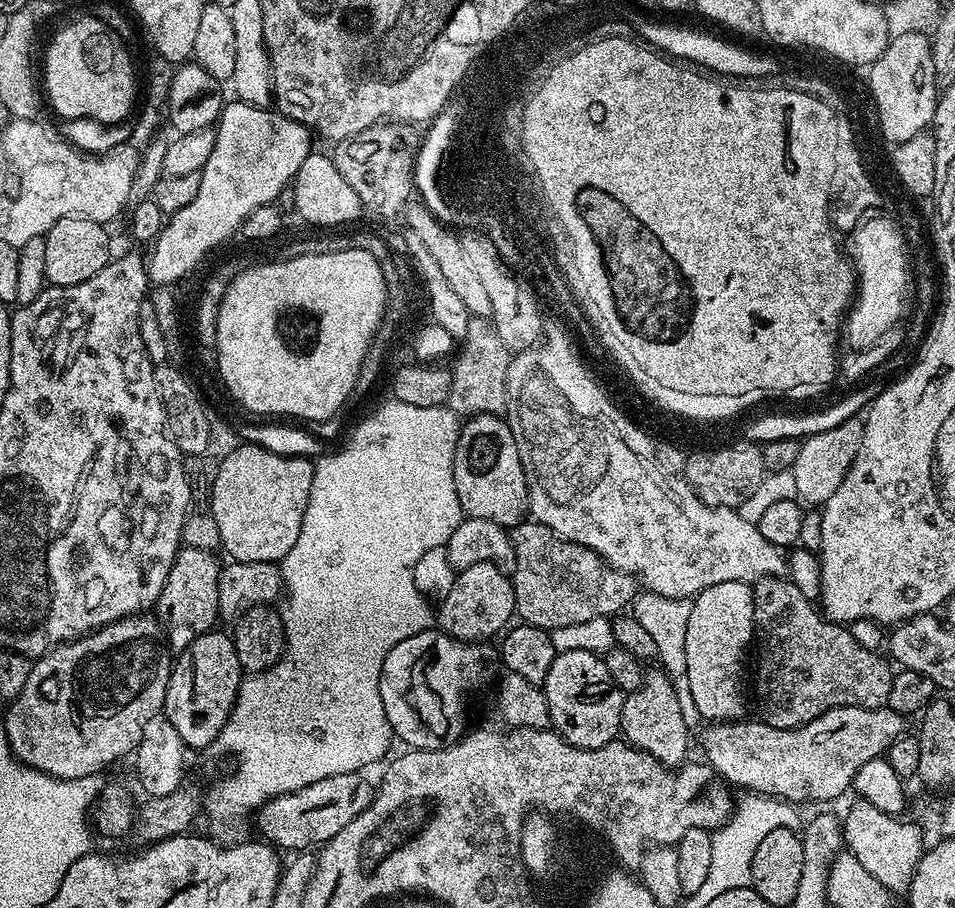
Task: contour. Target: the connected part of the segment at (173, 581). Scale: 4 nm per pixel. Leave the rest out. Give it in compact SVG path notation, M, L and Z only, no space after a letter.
M181 547L176 555L156 607L156 616L165 634L165 641L173 653L183 652L194 638L211 631L215 627L215 620L219 619L218 578L222 566L217 558L215 553L185 547Z

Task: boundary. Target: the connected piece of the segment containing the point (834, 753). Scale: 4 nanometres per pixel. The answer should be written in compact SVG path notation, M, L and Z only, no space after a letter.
M842 706L834 710L826 710L826 714L822 714L818 718L814 718L810 722L806 722L797 728L775 728L774 726L764 723L764 721L759 718L753 718L753 720L748 719L749 718L741 718L739 720L730 720L727 722L712 722L699 733L699 735L701 734L700 744L704 747L705 754L708 755L705 756L706 763L716 771L716 775L719 776L721 780L727 782L729 785L735 786L735 784L737 784L738 787L744 788L740 790L747 790L752 794L770 796L778 800L791 802L796 806L800 806L803 800L836 800L844 791L847 793L849 789L851 789L852 779L858 774L858 770L862 770L862 766L866 766L866 762L870 762L879 756L884 756L889 746L893 744L899 736L905 735L906 732L906 728L904 728L904 724L906 724L905 717L899 716L898 713L894 710L890 710L887 706L883 708Z

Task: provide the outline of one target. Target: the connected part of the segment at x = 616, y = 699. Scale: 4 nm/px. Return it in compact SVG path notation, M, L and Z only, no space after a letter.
M586 650L557 652L542 687L550 706L551 727L565 742L579 748L597 748L617 739L625 693L614 686L614 678L610 678L597 653Z

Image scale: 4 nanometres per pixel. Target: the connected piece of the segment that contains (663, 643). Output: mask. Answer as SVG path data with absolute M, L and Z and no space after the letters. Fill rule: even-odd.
M641 591L630 605L630 615L638 618L638 623L650 634L654 646L658 646L656 660L659 667L668 673L674 686L674 694L678 698L678 706L682 709L683 721L689 730L701 727L698 706L694 706L694 697L690 695L690 678L686 678L686 626L690 622L692 600L675 600L662 598L653 592ZM697 727L697 728L696 728Z

